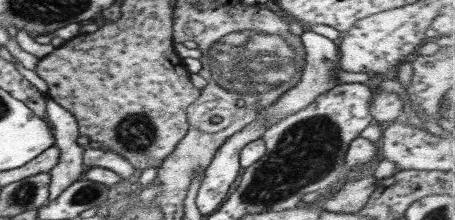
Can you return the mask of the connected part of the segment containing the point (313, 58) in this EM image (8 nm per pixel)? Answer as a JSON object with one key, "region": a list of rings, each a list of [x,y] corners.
{"region":[[[304,29],[299,37],[300,43],[302,43],[303,49],[305,50],[305,63],[301,68],[301,76],[292,88],[284,91],[274,102],[271,102],[267,107],[259,110],[257,117],[260,114],[265,114],[267,120],[269,120],[269,124],[278,122],[302,110],[302,108],[308,106],[317,96],[334,88],[334,86],[338,84],[362,83],[369,78],[369,74],[367,73],[352,74],[352,72],[343,71],[339,67],[339,50],[336,44],[333,44],[328,38],[308,29]]]}

